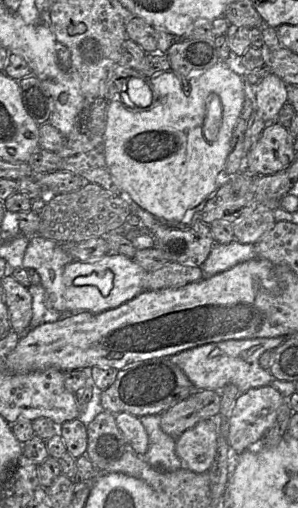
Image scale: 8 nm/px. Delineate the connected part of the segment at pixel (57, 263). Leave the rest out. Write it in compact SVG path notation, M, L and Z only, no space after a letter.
M33 235L25 251L22 267L34 269L40 275L41 285L47 294L48 307L63 314L71 314L67 313L65 307L63 273L65 266L73 261L73 258L66 245Z

